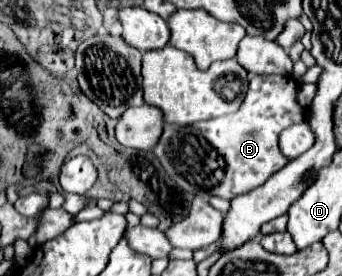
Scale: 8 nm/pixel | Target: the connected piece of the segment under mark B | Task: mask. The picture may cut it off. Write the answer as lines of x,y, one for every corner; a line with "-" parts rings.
254,75
248,95
232,115
192,123
190,127
164,125
164,133
154,147
168,177
188,193
206,193
232,199
268,181
280,167
288,165
278,147
282,129
302,123
304,109
296,101
298,81
292,75

